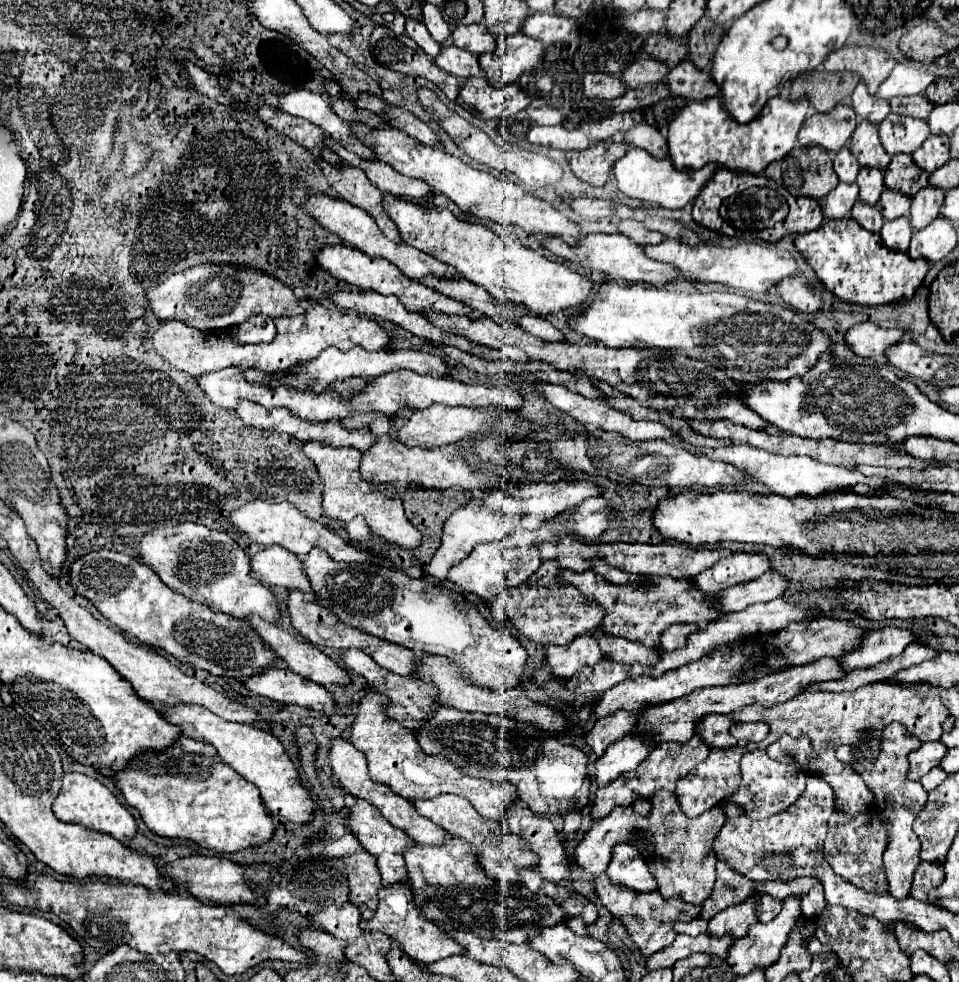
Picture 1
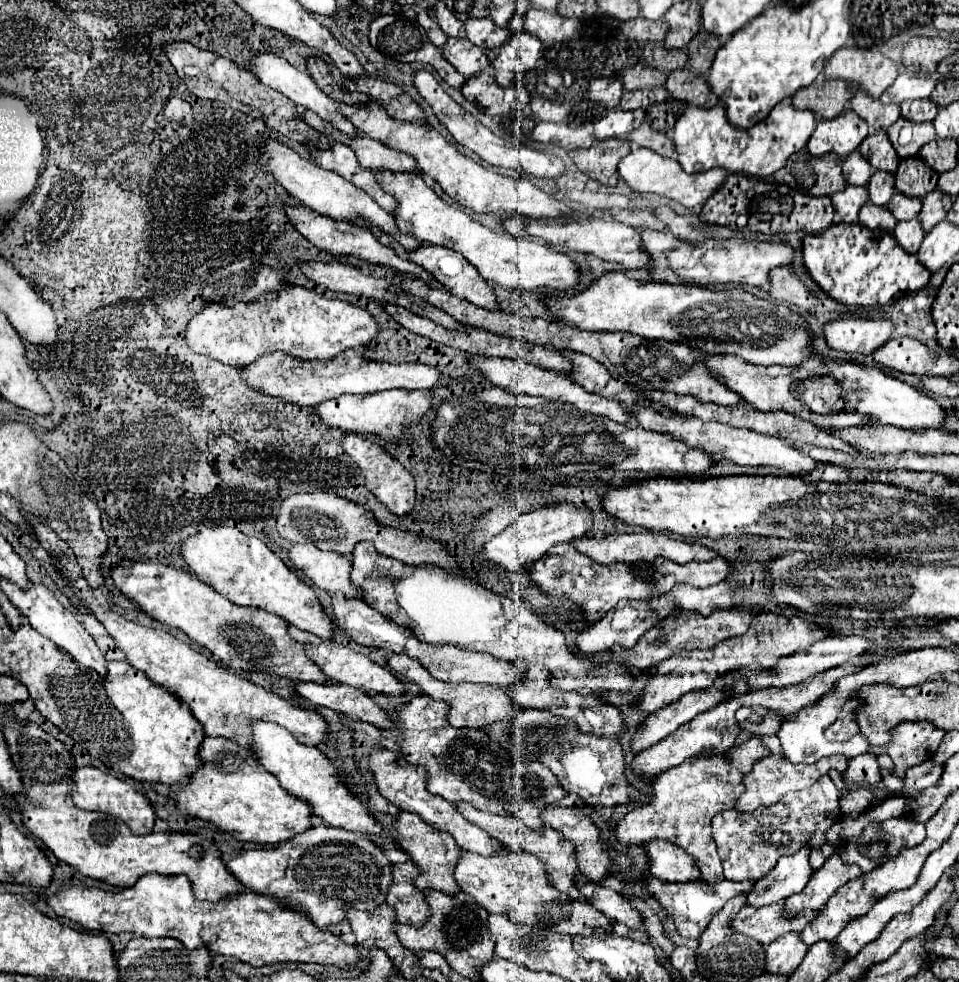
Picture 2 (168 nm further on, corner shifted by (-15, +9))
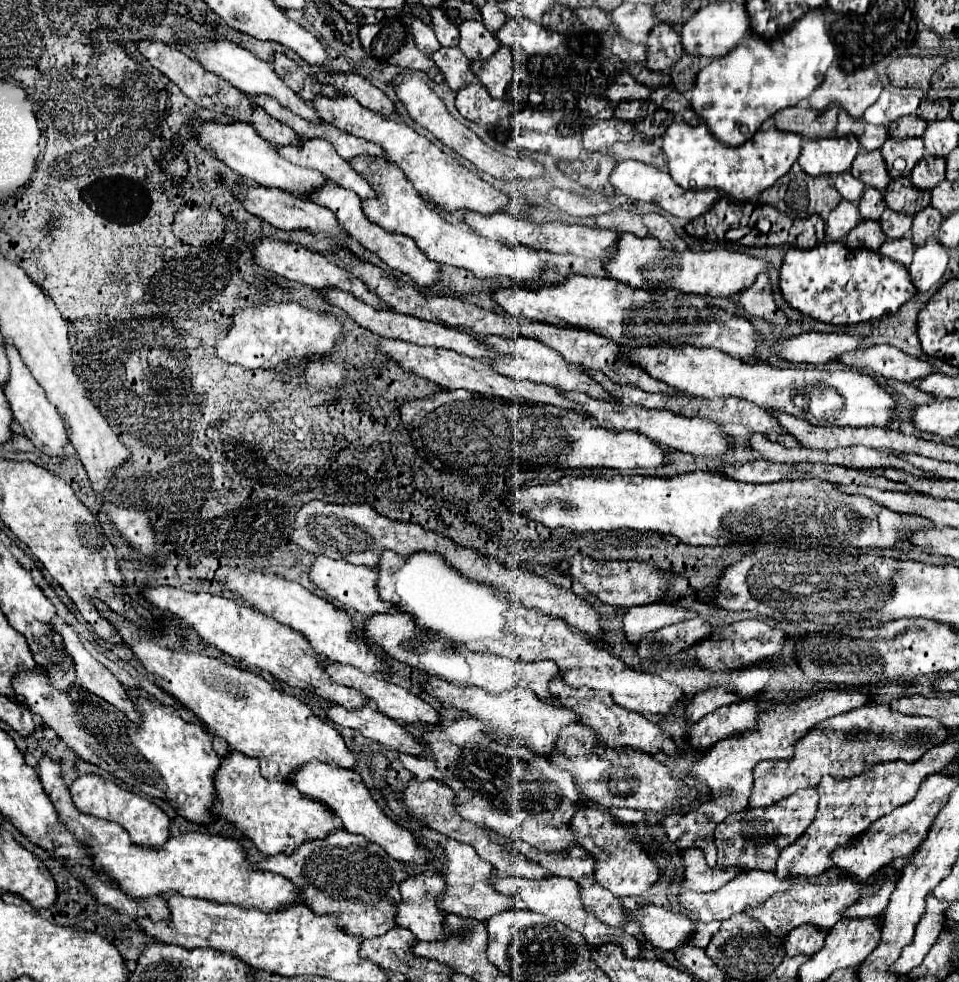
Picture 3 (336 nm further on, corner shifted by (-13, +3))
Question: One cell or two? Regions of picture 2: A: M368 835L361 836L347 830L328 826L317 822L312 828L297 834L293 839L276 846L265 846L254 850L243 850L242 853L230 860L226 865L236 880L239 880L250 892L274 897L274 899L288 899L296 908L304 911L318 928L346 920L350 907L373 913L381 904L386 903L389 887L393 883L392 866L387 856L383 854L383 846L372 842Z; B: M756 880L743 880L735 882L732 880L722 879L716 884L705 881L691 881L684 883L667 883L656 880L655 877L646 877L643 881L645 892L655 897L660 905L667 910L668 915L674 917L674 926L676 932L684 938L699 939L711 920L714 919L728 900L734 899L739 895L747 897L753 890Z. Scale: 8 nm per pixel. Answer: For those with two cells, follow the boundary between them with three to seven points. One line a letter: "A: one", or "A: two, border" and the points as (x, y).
A: one
B: one

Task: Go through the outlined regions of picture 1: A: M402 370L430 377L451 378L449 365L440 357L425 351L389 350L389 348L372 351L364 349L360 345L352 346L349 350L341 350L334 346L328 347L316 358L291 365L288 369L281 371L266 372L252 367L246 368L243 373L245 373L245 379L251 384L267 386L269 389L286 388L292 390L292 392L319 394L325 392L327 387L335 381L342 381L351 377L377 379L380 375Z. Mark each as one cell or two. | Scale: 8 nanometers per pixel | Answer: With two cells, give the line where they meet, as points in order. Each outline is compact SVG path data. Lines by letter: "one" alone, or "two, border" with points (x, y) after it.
A: one

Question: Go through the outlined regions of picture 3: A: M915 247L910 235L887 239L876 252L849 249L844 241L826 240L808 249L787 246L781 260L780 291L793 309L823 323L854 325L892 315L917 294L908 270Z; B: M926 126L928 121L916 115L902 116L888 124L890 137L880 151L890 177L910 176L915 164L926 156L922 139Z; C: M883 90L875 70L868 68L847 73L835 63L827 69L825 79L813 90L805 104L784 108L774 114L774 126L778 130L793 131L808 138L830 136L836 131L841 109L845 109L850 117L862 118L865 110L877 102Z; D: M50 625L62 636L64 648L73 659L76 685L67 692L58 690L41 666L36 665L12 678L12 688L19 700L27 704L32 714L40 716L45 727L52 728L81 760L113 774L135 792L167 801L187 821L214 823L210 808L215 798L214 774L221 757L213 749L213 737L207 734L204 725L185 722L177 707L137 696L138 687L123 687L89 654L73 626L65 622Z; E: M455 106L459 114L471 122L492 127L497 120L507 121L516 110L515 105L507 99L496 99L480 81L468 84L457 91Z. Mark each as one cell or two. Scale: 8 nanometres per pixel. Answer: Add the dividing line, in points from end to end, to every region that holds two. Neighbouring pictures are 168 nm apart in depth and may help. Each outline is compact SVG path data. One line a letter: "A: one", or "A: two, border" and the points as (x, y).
A: two, border (878, 250), (882, 255), (896, 260), (907, 267)
B: two, border (889, 137), (898, 139), (910, 136), (921, 137)
C: two, border (806, 102), (814, 109), (823, 109), (832, 103), (839, 104), (842, 108)
D: two, border (76, 684), (104, 698), (132, 721), (138, 721), (139, 715), (126, 693), (126, 687)
E: one

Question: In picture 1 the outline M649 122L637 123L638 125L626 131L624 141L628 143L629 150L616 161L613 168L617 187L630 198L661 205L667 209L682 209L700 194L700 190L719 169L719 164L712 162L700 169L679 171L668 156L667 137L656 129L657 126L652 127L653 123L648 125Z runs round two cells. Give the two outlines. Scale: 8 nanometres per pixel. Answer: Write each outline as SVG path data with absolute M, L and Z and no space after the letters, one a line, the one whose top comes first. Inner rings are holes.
M637 123L632 129L626 131L626 137L624 137L625 143L628 143L629 148L641 147L645 149L652 155L652 157L657 157L662 159L668 156L668 142L667 137L664 137L658 129L657 126L653 126L653 123Z
M641 147L629 148L624 157L616 161L613 168L617 187L624 195L667 209L682 209L688 202L695 200L696 195L700 194L700 190L718 169L719 164L712 162L700 169L679 171L669 156L658 159Z

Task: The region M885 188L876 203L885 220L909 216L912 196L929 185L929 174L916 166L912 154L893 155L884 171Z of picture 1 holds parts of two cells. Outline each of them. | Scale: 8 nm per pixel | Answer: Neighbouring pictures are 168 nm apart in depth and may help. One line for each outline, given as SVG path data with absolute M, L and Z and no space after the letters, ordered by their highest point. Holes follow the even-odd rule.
M912 154L893 155L884 171L885 188L914 196L929 185L929 174L916 166Z
M884 188L876 205L885 220L892 220L909 216L911 200L912 196L900 193L896 189Z

